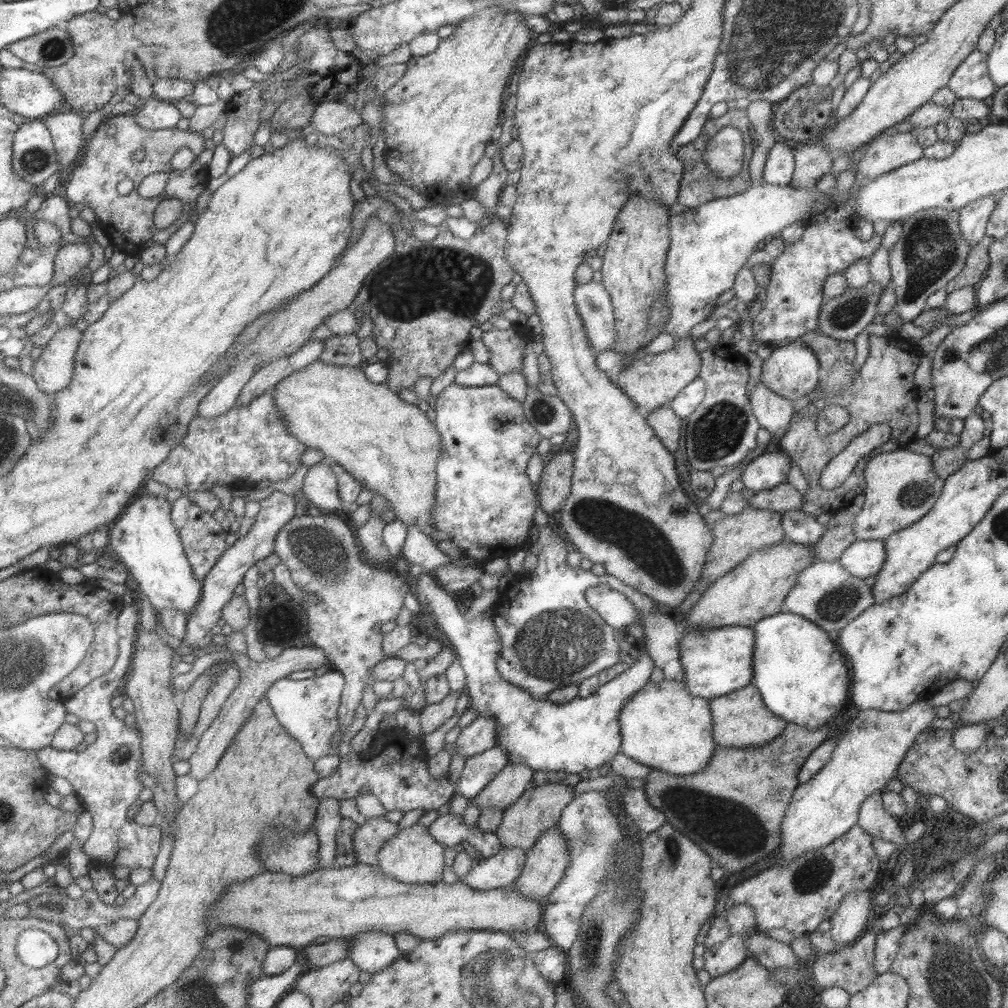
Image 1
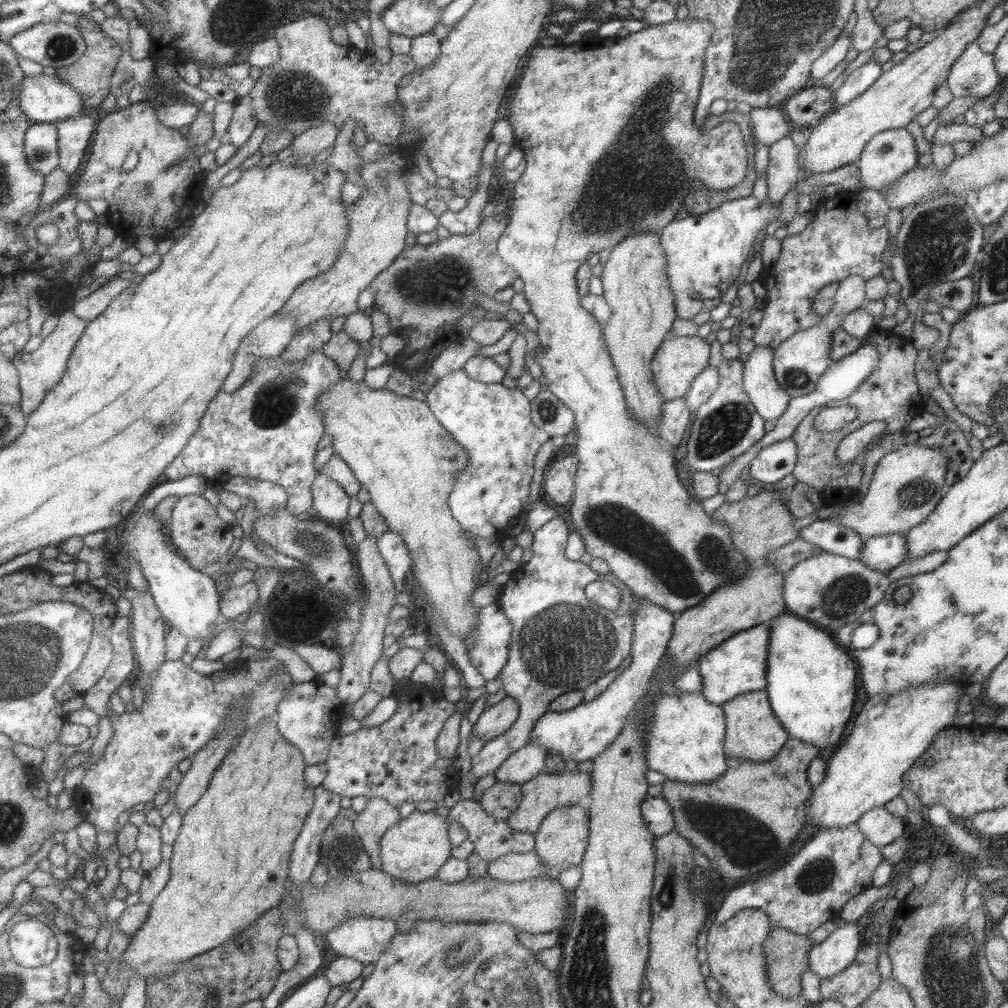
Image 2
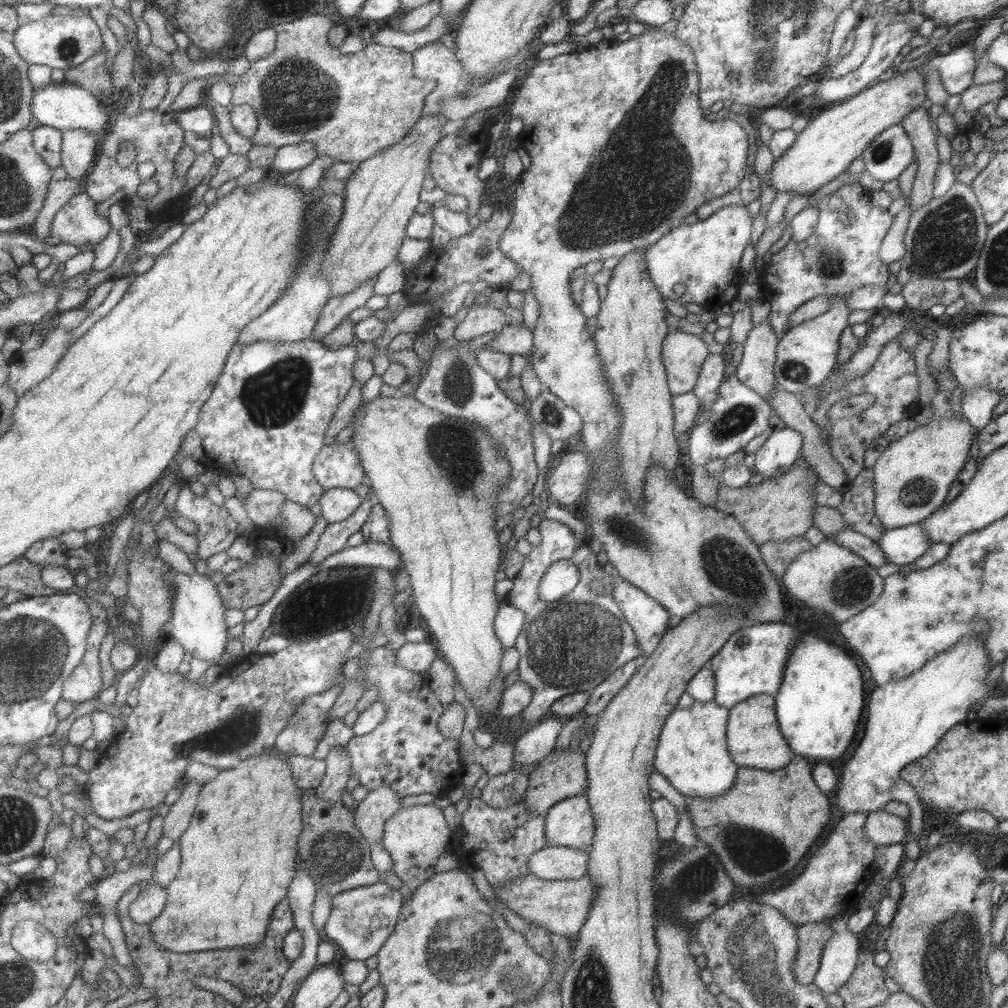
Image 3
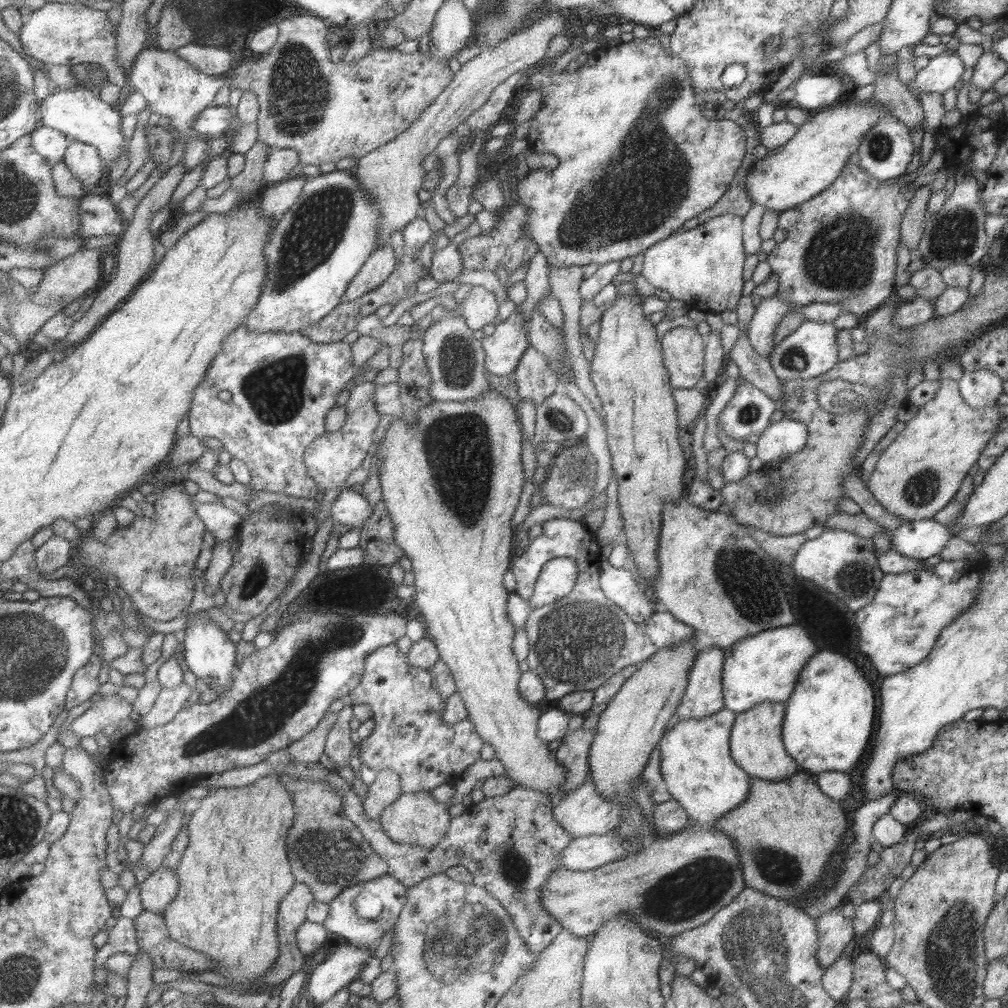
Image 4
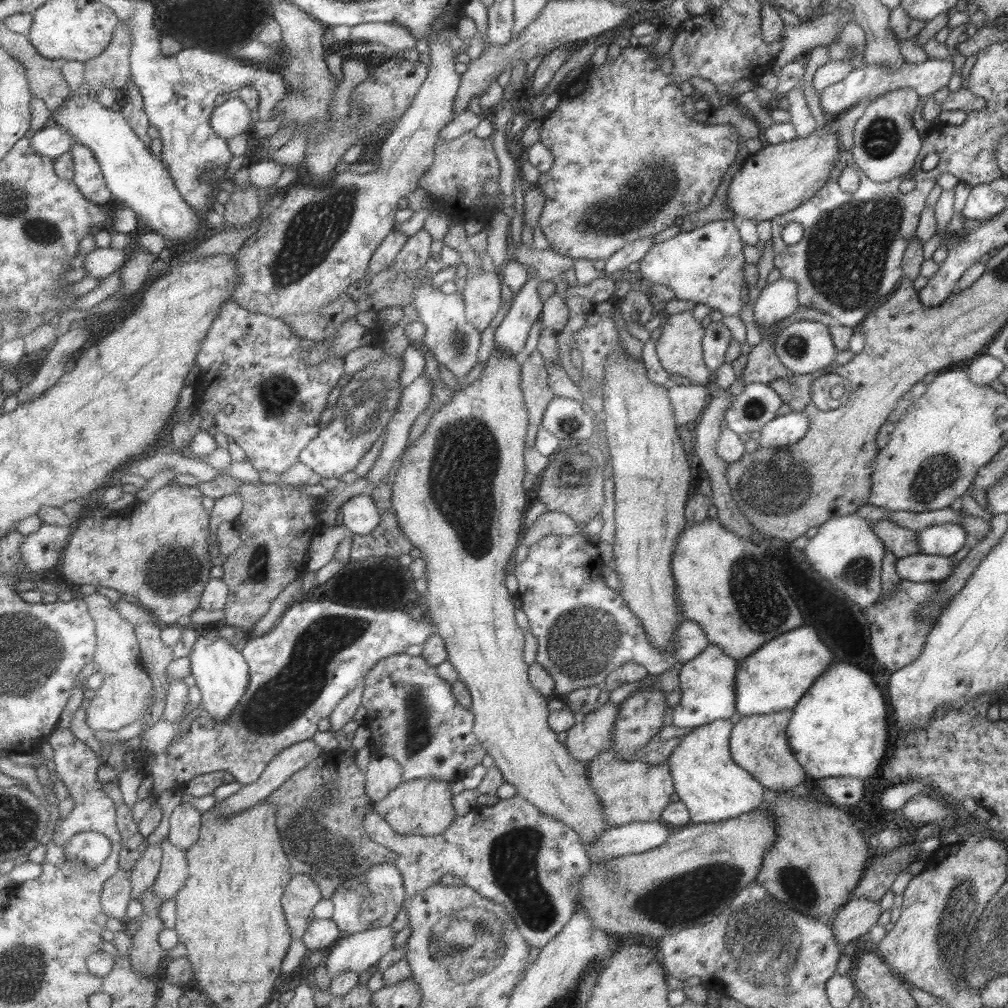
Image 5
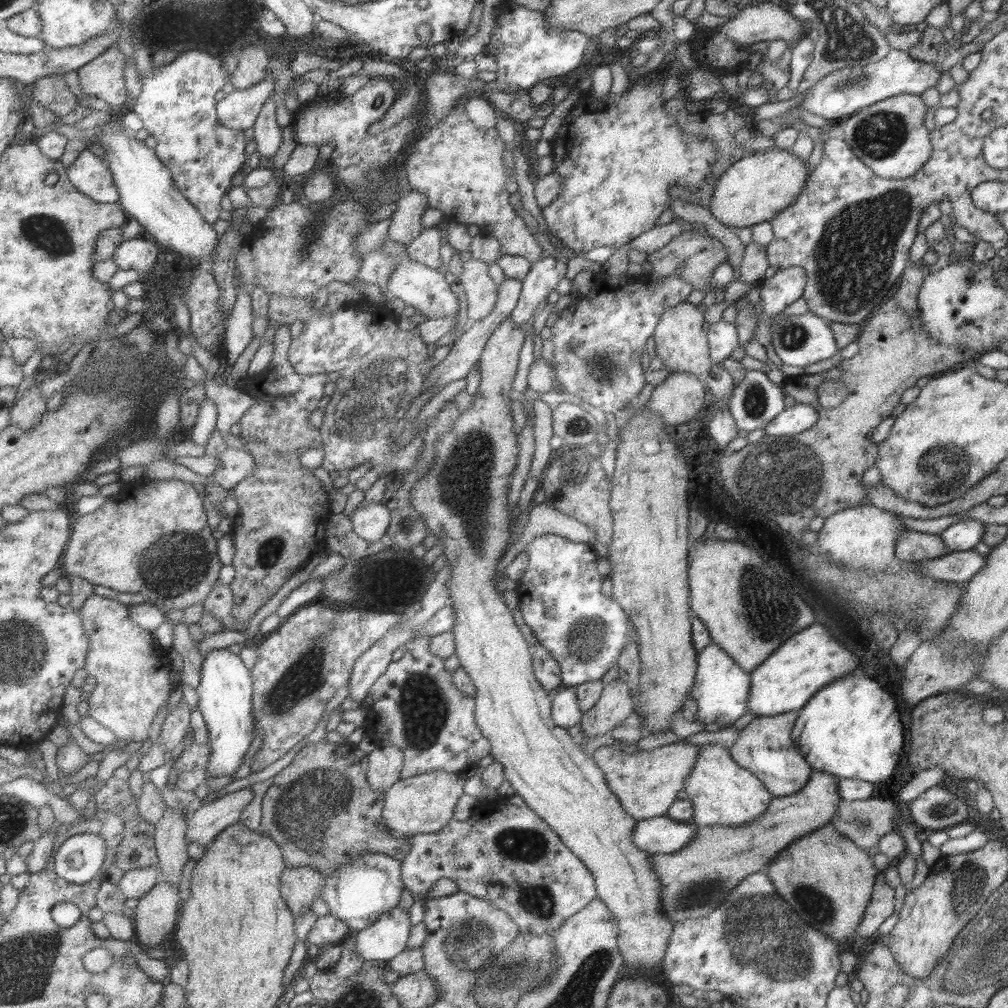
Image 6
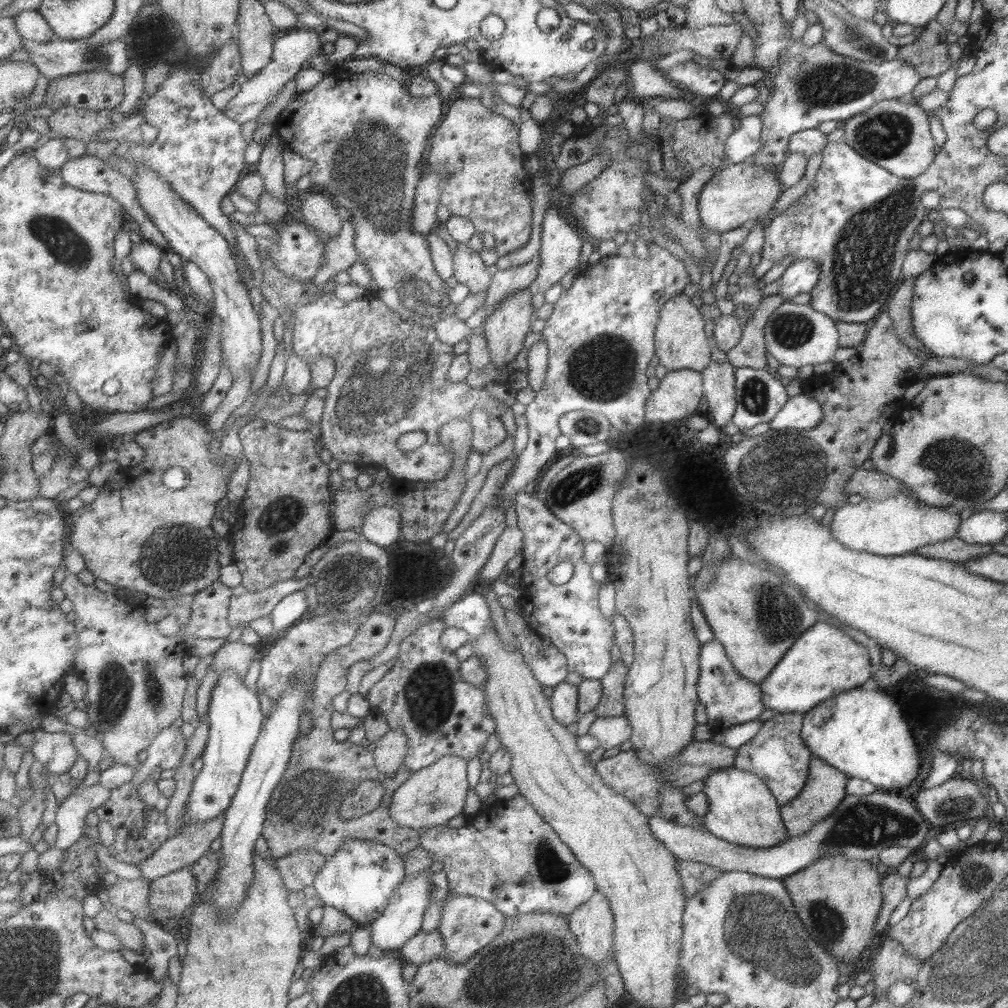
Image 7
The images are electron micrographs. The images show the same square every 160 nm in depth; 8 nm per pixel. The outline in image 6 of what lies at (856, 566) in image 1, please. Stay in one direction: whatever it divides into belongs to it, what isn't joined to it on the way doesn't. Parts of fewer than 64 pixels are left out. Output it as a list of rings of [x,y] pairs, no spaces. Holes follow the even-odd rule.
[[[962,519],[947,526],[938,536],[949,551],[971,550],[980,541],[983,527],[982,522]]]

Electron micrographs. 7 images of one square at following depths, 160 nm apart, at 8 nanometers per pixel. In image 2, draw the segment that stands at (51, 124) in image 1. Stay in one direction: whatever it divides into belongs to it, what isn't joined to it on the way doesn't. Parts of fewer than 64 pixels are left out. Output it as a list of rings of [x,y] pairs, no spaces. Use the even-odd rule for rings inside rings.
[[[87,112],[84,116],[75,116],[56,124],[59,131],[60,168],[69,175],[81,168],[83,156],[96,133],[98,117],[93,112]]]

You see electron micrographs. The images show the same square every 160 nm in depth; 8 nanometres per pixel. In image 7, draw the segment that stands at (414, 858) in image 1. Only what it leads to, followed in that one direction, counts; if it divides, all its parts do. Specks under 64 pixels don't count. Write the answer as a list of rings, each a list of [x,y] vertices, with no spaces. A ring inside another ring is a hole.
[[[448,754],[438,758],[429,766],[412,772],[391,795],[388,806],[391,820],[399,826],[419,831],[422,828],[445,825],[453,816],[463,814],[463,802],[469,790],[465,772],[466,762],[467,760],[454,754]]]

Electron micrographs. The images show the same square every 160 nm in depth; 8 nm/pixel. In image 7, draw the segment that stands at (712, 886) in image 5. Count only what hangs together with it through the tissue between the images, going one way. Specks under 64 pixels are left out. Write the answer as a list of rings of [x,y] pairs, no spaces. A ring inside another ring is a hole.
[[[813,756],[809,763],[805,784],[799,791],[799,794],[786,805],[779,805],[779,816],[781,817],[786,834],[782,840],[787,842],[800,834],[805,834],[814,825],[814,822],[831,814],[835,807],[839,806],[843,797],[847,795],[845,792],[847,779],[848,776],[829,766],[820,758]],[[678,860],[676,871],[682,884],[685,900],[703,890],[710,882],[724,873],[724,870],[716,869],[707,864],[687,860]]]

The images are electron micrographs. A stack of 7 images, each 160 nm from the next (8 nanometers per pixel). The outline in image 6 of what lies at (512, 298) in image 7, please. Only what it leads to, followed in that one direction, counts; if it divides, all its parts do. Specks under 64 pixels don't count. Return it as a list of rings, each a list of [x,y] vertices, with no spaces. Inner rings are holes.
[[[507,316],[507,318],[503,320],[503,322],[500,322],[499,326],[496,326],[489,335],[477,362],[478,374],[481,376],[481,380],[479,380],[479,386],[477,386],[477,390],[472,396],[470,409],[467,409],[463,414],[460,414],[453,421],[450,429],[446,433],[443,433],[434,442],[434,459],[429,465],[428,471],[421,478],[418,478],[417,482],[410,488],[408,503],[411,508],[418,511],[419,516],[425,523],[428,534],[433,534],[433,536],[437,538],[438,544],[442,546],[442,554],[445,556],[445,562],[448,564],[448,570],[451,572],[451,580],[447,582],[447,591],[449,592],[449,597],[451,597],[449,598],[449,606],[451,606],[451,609],[453,609],[453,615],[455,615],[455,622],[453,622],[453,626],[451,626],[450,630],[453,639],[455,639],[454,656],[457,657],[457,661],[459,661],[459,667],[469,675],[471,682],[475,685],[476,691],[473,696],[474,720],[476,726],[479,727],[479,731],[481,731],[481,735],[489,741],[492,760],[498,762],[502,766],[504,779],[512,786],[514,794],[520,796],[523,799],[523,802],[539,818],[541,818],[541,820],[544,820],[549,825],[549,828],[561,839],[561,842],[563,842],[563,844],[567,846],[567,848],[571,850],[579,860],[581,860],[581,863],[587,868],[587,870],[590,870],[590,873],[594,878],[594,885],[596,886],[596,897],[601,900],[604,905],[607,905],[607,908],[611,911],[613,920],[615,921],[616,929],[618,930],[617,946],[625,964],[631,966],[633,970],[639,970],[639,968],[641,968],[641,970],[650,970],[650,972],[652,972],[653,969],[656,968],[659,972],[661,970],[660,965],[665,952],[665,947],[667,946],[671,929],[675,924],[666,918],[666,916],[663,916],[662,910],[660,910],[660,898],[658,898],[658,894],[660,893],[660,882],[658,881],[654,870],[651,868],[651,863],[649,863],[651,854],[647,853],[645,850],[639,850],[632,843],[632,830],[635,821],[637,820],[631,818],[622,809],[617,797],[609,790],[603,773],[595,764],[593,757],[585,754],[581,742],[569,737],[567,730],[555,726],[552,722],[550,716],[551,700],[549,700],[549,696],[547,696],[547,691],[543,690],[541,685],[537,682],[532,671],[531,648],[525,642],[523,637],[521,637],[521,632],[519,632],[514,624],[513,616],[505,605],[502,593],[496,590],[498,583],[495,574],[496,568],[500,558],[504,555],[503,552],[507,550],[507,547],[509,546],[511,527],[515,519],[515,509],[508,509],[507,500],[507,489],[518,455],[518,434],[513,431],[513,418],[511,417],[511,408],[509,407],[509,392],[511,392],[511,383],[515,378],[515,374],[517,374],[517,356],[519,356],[519,350],[523,344],[525,333],[525,328],[515,326]]]

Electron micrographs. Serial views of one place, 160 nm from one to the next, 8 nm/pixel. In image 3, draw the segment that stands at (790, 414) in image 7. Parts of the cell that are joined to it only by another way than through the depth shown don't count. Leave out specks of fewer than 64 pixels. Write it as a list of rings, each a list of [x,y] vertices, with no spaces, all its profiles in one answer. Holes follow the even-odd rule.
[[[792,428],[771,429],[770,435],[754,454],[755,473],[764,478],[785,474],[801,455],[801,435]]]

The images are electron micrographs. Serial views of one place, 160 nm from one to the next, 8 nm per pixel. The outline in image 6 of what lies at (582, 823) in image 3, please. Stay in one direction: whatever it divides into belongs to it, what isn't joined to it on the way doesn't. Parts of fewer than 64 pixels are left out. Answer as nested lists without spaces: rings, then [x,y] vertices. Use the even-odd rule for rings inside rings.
[[[670,741],[667,745],[632,754],[625,754],[612,747],[599,747],[592,757],[622,809],[631,818],[640,821],[666,814],[676,799],[676,792],[683,788],[684,780],[690,774],[698,748],[697,744],[685,744],[682,741]]]

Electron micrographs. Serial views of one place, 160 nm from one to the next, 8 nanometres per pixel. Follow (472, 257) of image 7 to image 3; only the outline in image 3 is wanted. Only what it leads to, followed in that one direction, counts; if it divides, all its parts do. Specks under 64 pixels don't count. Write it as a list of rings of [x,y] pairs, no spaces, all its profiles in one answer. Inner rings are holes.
[[[488,302],[485,305],[471,307],[464,319],[454,328],[452,338],[468,342],[487,332],[494,332],[497,335],[507,325],[504,313],[497,309],[494,303]]]

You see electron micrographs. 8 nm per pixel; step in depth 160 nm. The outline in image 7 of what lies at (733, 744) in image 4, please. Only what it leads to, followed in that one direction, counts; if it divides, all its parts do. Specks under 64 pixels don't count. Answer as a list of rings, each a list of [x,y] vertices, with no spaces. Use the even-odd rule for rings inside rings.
[[[779,713],[763,721],[753,738],[736,749],[733,759],[733,767],[753,773],[763,781],[779,805],[792,801],[803,788],[807,778],[812,756],[799,736],[802,718],[801,713]]]

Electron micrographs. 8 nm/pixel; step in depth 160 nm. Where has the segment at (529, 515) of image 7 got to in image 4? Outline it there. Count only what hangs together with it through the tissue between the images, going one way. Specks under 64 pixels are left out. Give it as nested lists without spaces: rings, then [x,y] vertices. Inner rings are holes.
[[[554,517],[541,523],[539,536],[530,540],[527,550],[513,557],[510,572],[515,577],[513,596],[524,603],[532,594],[543,564],[550,558],[567,557],[575,561],[577,579],[569,595],[555,603],[533,609],[525,620],[528,641],[526,663],[543,683],[545,700],[559,700],[569,692],[595,690],[612,674],[625,666],[639,665],[667,646],[696,642],[700,635],[675,620],[669,612],[658,609],[647,621],[635,624],[621,608],[604,598],[598,580],[600,547],[594,533],[581,521]]]

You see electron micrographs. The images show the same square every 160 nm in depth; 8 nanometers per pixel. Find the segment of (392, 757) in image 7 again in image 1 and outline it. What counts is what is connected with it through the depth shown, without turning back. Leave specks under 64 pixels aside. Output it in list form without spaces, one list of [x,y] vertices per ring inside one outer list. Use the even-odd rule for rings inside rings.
[[[382,816],[367,818],[353,833],[352,847],[357,863],[377,865],[376,854],[387,839],[397,833],[397,823],[389,822]]]

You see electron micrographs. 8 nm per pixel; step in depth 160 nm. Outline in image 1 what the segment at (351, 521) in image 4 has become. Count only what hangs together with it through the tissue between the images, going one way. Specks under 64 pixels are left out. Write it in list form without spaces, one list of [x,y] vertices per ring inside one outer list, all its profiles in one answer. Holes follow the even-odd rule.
[[[322,460],[311,465],[302,480],[302,493],[308,506],[318,508],[327,514],[344,508],[338,495],[337,476],[330,467],[330,461]]]

